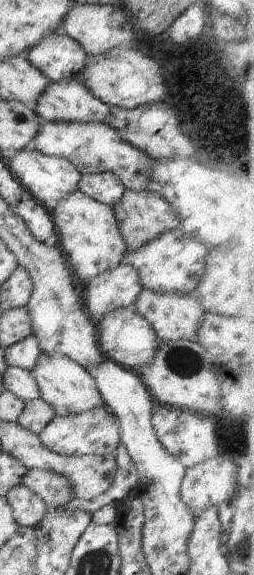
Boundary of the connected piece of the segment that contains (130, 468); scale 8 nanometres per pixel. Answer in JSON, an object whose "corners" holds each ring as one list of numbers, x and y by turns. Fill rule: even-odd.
{"corners":[[120,443,117,446,114,454,117,462,117,471,115,472,111,487,105,491,105,493,102,493,90,500,73,498,65,506,67,512,81,510,93,514,104,505,115,503,115,501,119,501,119,499,123,499,123,497,127,497,129,495,129,491,137,485,137,468,123,444]]}

